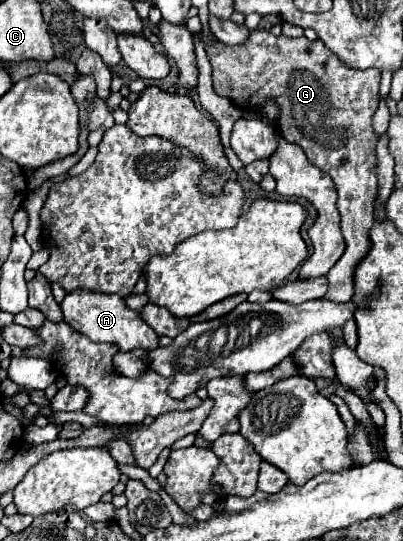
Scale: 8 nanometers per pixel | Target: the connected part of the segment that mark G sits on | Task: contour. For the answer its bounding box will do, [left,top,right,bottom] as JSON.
[202,29,380,303]

